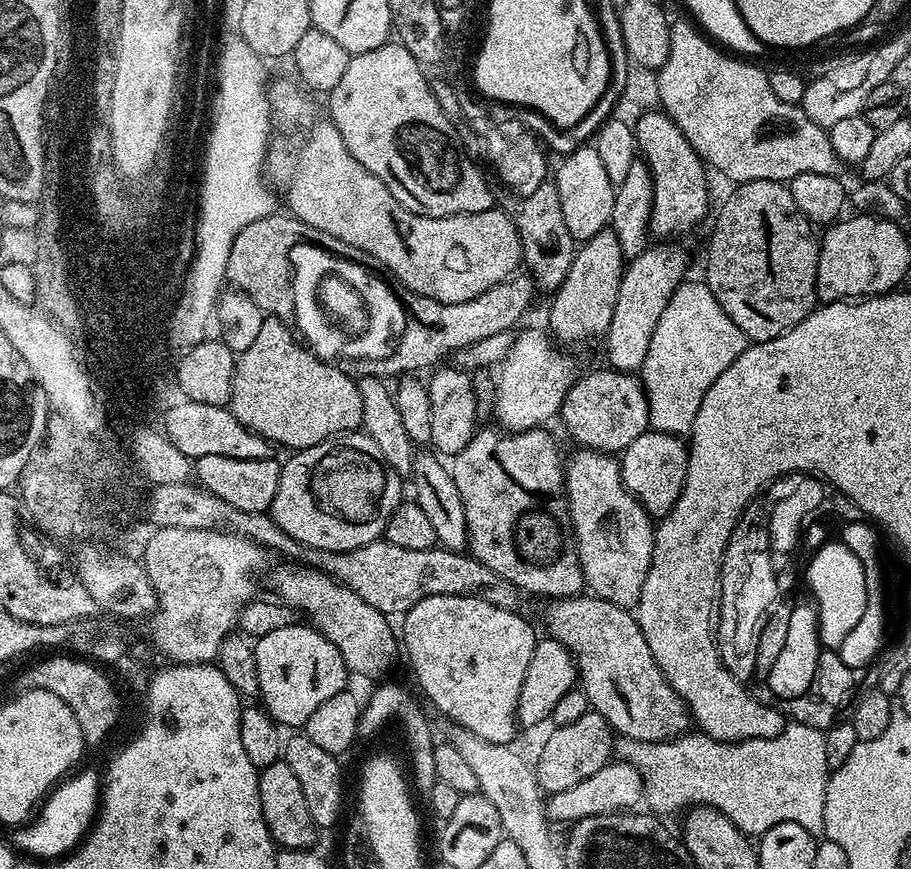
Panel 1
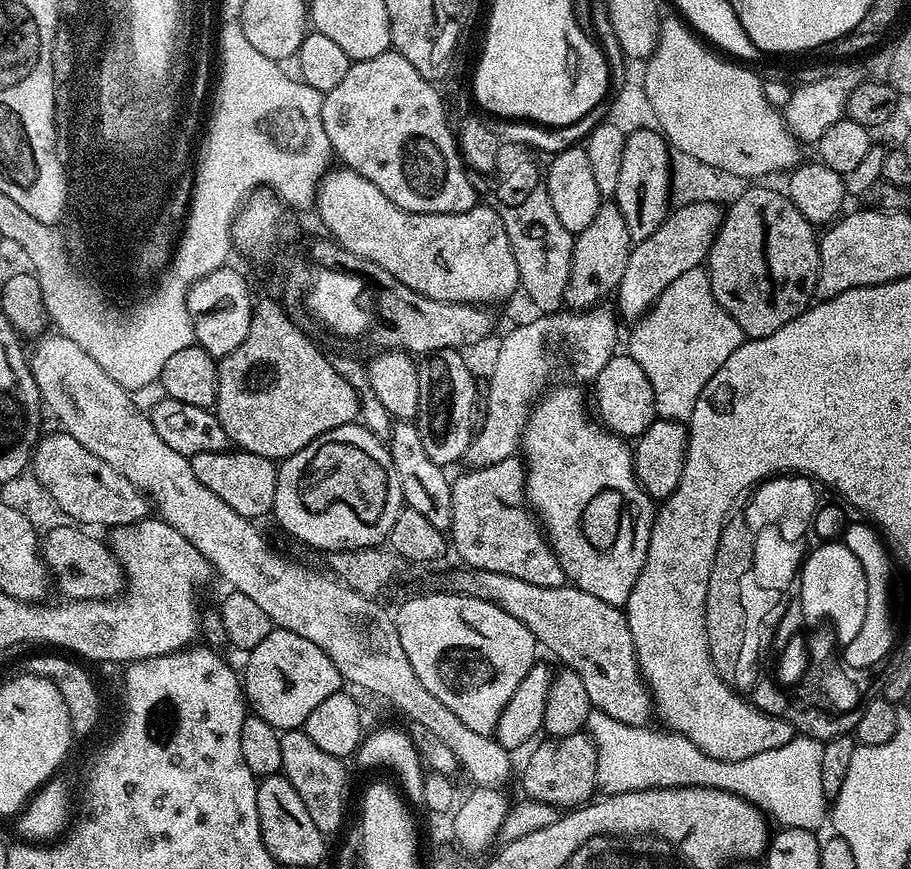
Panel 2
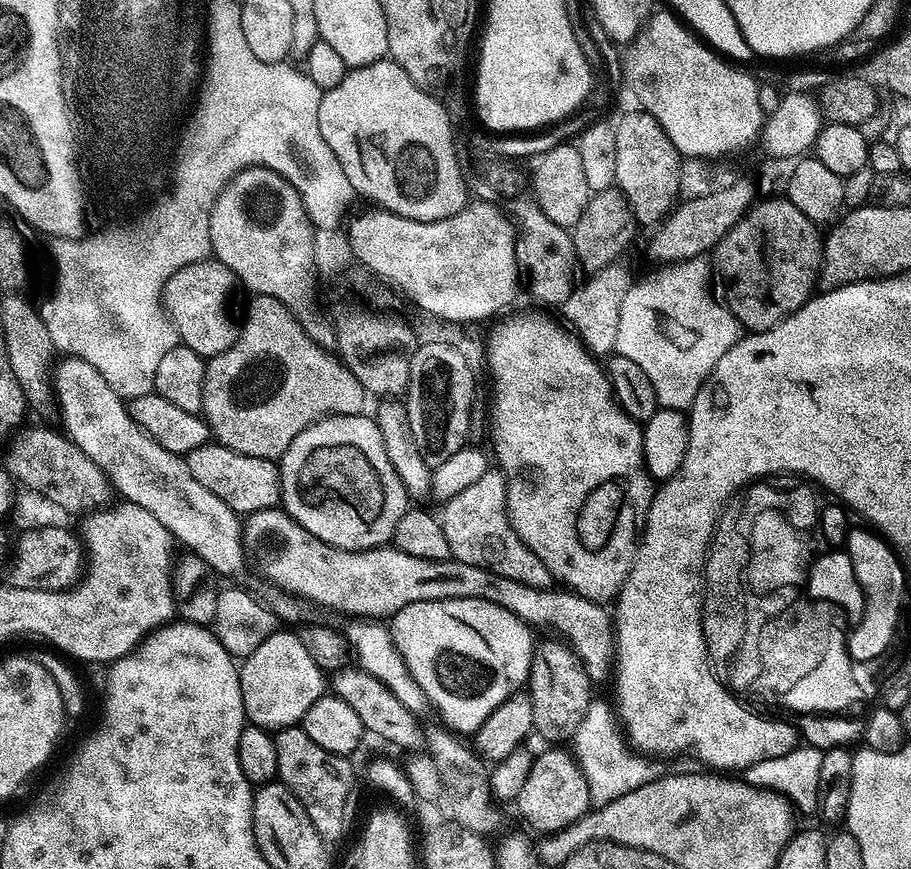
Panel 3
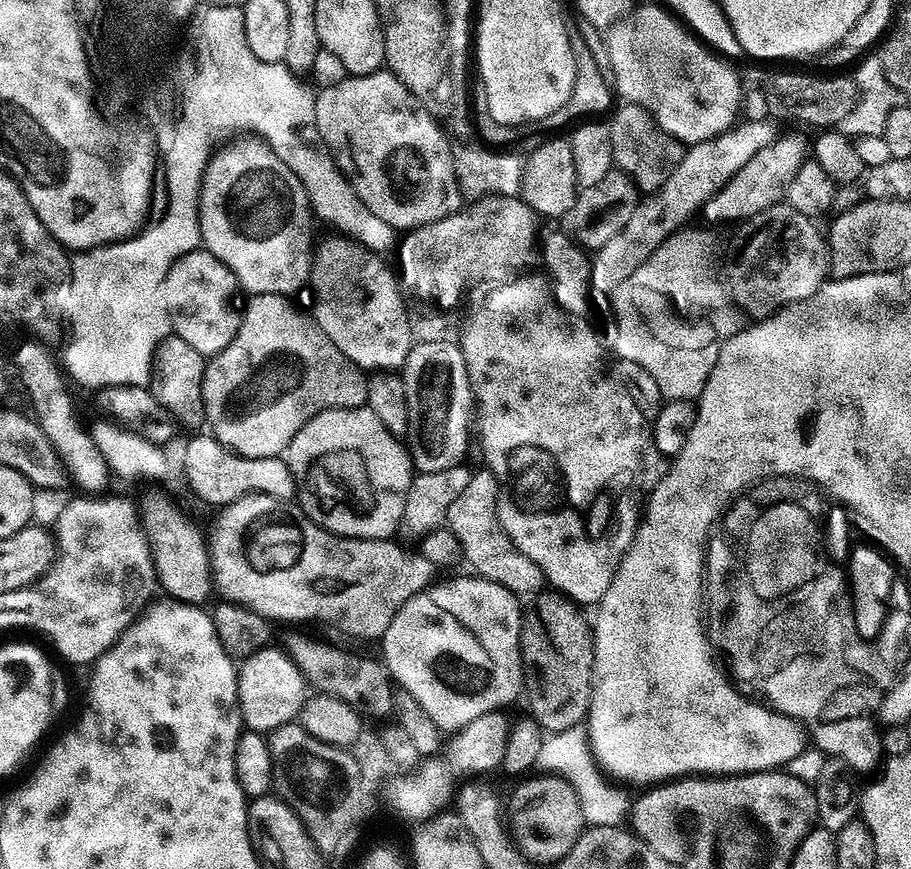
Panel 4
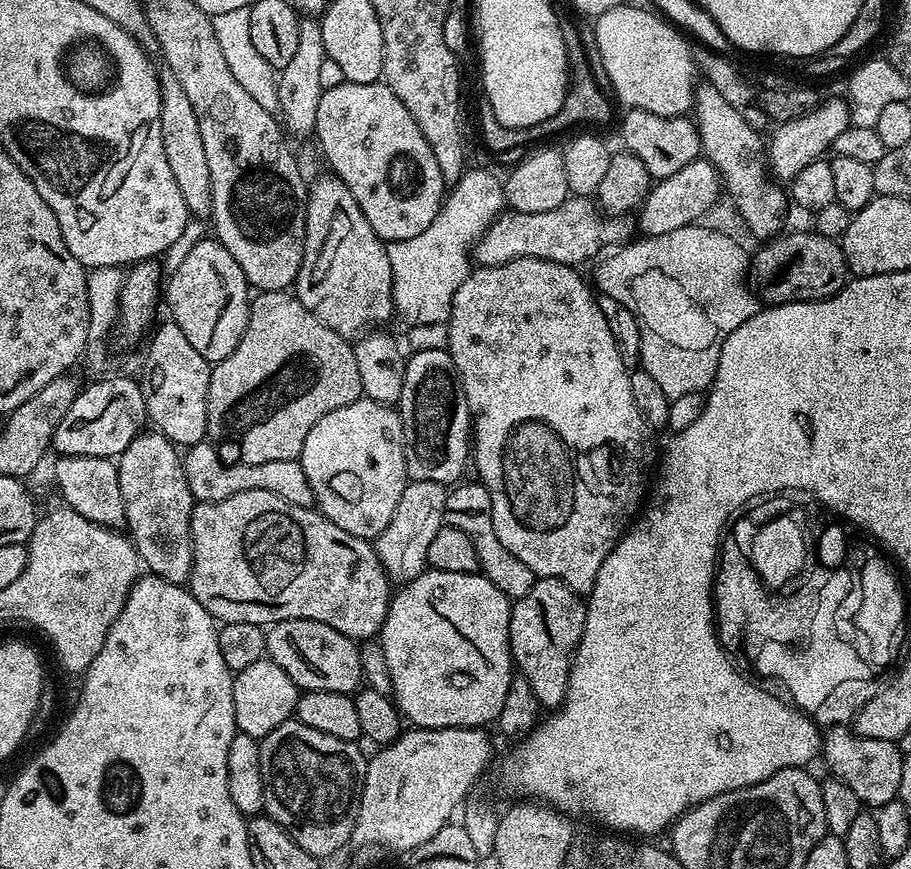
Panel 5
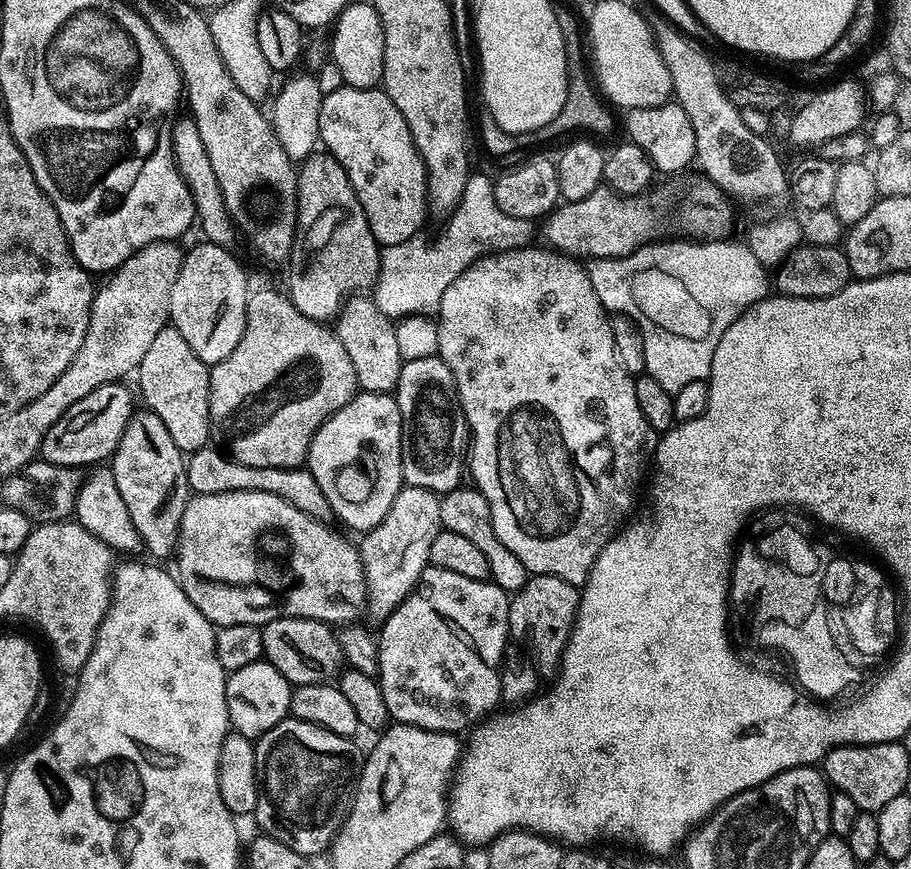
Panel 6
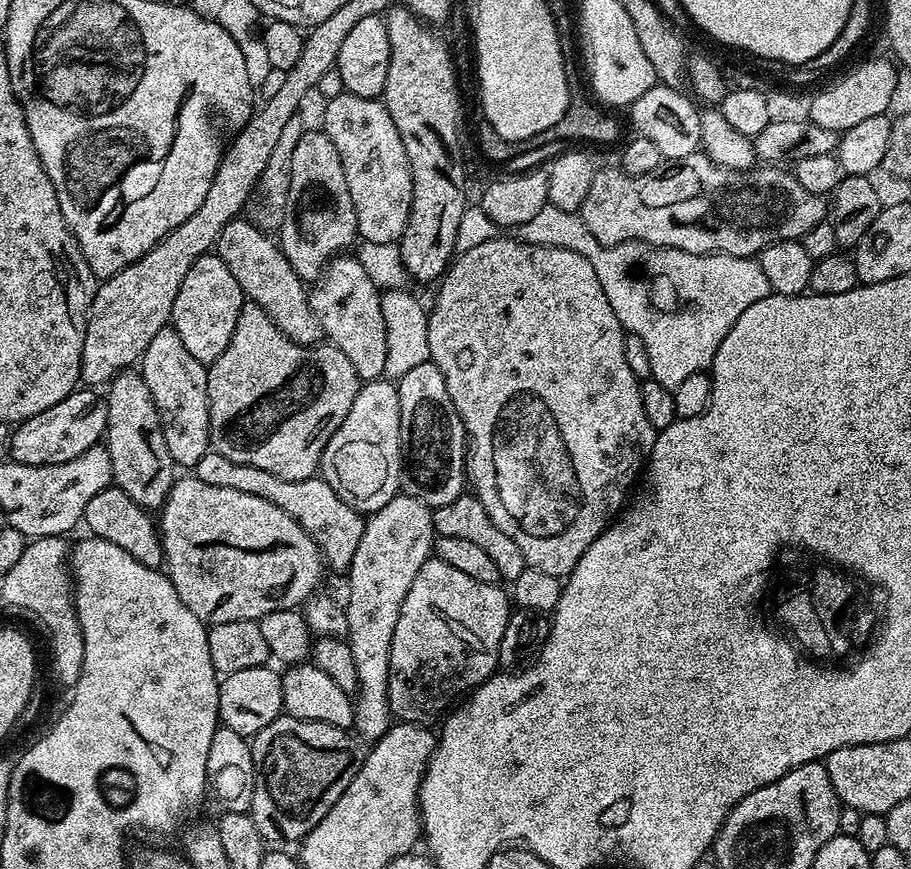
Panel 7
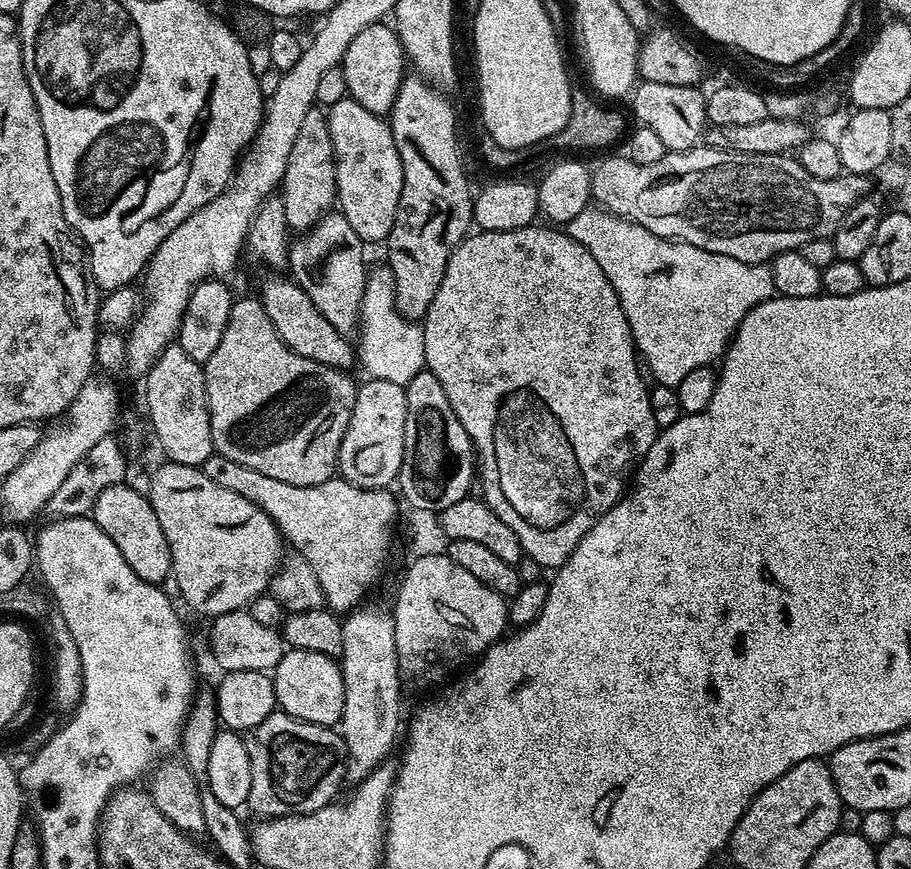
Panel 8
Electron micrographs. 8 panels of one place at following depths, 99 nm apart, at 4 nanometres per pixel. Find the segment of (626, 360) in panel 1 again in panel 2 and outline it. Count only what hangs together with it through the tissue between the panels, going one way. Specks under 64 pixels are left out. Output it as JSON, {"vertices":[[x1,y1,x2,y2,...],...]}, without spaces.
{"vertices":[[710,201,673,207,662,222,662,226,658,226,658,230,650,234,650,238,639,241,633,247,626,262,626,270,622,274,622,282,614,293,617,304,615,307,619,315,623,319,625,316,629,322,639,320,664,293,666,286,674,282,674,278,682,278,686,270,701,267,707,261,710,246,723,223,724,212,721,205]]}

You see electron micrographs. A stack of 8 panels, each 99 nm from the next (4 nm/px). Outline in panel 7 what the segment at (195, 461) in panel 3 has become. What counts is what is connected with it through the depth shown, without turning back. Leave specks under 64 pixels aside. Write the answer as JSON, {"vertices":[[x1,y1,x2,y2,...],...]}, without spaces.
{"vertices":[[209,450,198,458,194,466,194,474,206,486,226,486,234,490,242,490,246,494,254,494,258,498,266,498,266,502,274,502,314,542,320,547,320,554,324,557,325,565,336,572,343,573,351,568,354,550,358,550,358,542,362,542,365,517,355,511,352,505,346,503,333,488,322,478,299,480,298,482,286,482,286,478,277,478,275,474,269,474,266,470,258,470,258,466,246,466,242,462,230,462,226,454,218,454]]}

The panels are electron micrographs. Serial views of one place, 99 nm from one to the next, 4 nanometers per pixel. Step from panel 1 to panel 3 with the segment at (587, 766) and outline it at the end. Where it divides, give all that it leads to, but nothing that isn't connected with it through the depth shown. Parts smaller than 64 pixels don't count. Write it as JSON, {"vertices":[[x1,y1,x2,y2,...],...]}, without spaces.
{"vertices":[[560,746,549,748,552,748,549,752,535,757,529,778,514,801,521,818,539,834,551,834,570,826,570,822,582,818,590,808,590,790,576,765,575,755,566,750,563,752]]}

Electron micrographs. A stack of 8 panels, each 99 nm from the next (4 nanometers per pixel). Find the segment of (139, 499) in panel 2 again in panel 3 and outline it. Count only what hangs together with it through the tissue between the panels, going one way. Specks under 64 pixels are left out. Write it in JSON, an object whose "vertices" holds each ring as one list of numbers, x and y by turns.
{"vertices":[[26,428,17,431,7,441,8,449,4,452,4,464,2,464,3,471,7,472,17,485,25,484,22,486,27,491,44,495,50,501,58,503,61,506,61,513,64,514,68,512,87,514,93,509,99,510,105,507,113,499,111,496,114,496,114,489,108,483,104,471,75,442,69,440,63,431,55,432,52,428]]}

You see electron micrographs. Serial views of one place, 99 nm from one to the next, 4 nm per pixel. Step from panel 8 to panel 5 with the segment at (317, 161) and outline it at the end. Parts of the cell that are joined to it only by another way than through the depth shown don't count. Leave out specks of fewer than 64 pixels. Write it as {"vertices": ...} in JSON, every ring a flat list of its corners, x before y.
{"vertices":[[335,174,308,184,306,238,294,294,330,330,356,338,393,319,392,271,385,241,366,222,354,194]]}

